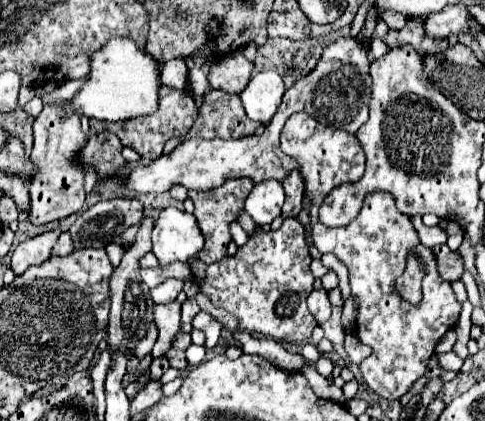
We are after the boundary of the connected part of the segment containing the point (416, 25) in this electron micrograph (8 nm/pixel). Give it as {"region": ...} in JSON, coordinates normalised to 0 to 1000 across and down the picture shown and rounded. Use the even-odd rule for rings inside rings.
{"region":[[[839,38],[839,57],[827,71],[804,69],[790,97],[798,100],[802,109],[847,105],[868,133],[893,128],[893,124],[913,124],[926,109],[922,95],[889,95],[872,76],[872,43],[868,38]]]}

